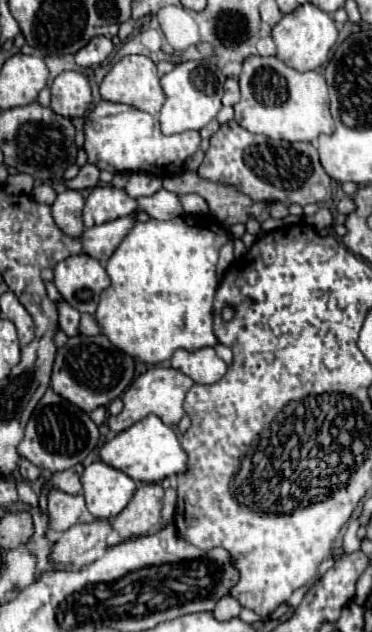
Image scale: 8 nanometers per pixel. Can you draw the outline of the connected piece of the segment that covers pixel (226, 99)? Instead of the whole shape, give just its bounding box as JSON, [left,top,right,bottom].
[222,79,240,105]

